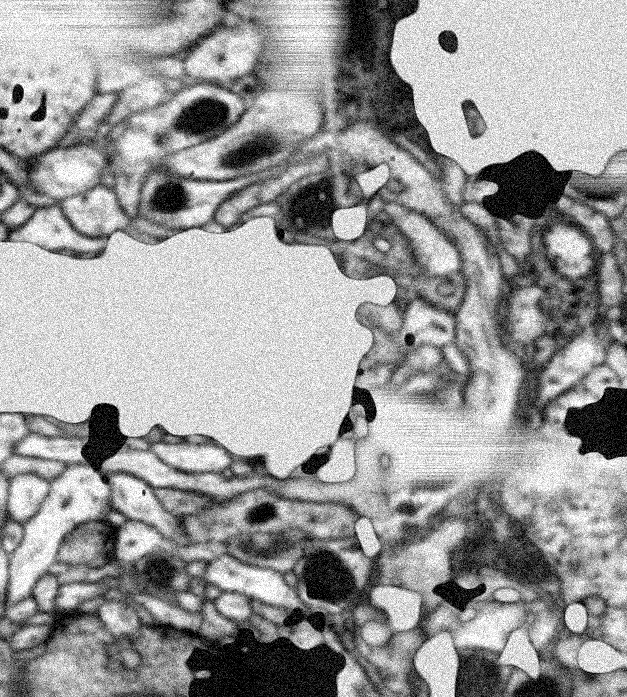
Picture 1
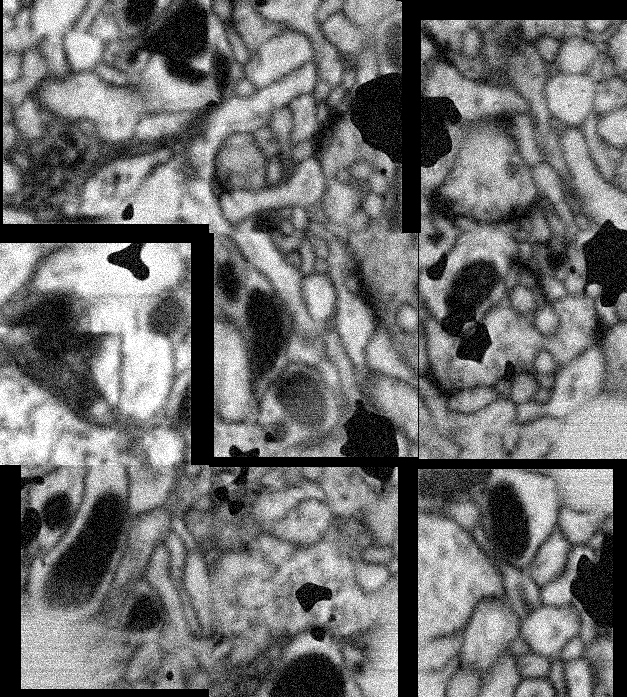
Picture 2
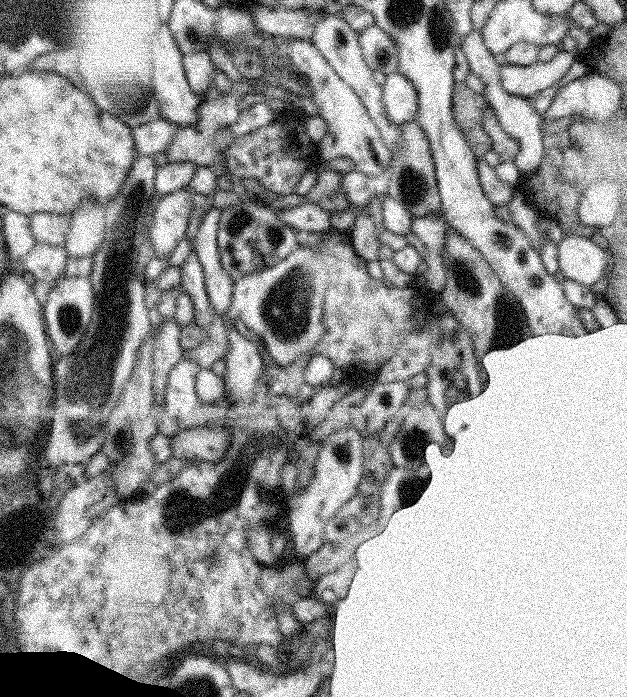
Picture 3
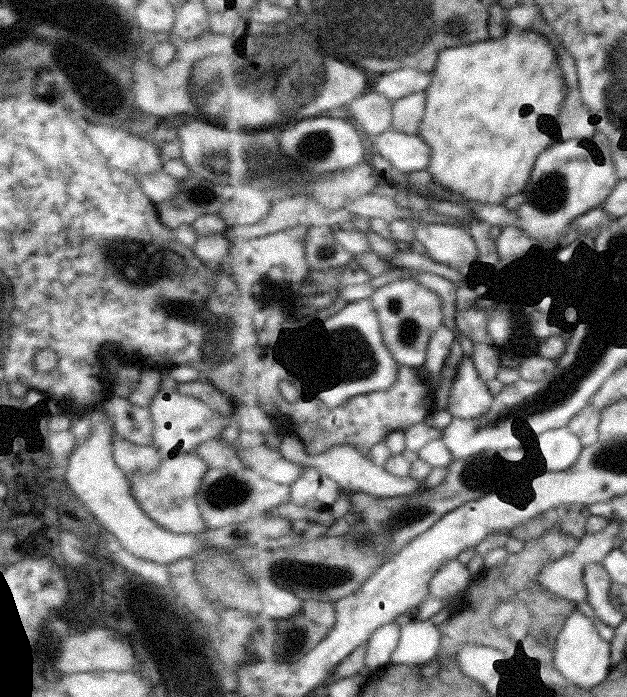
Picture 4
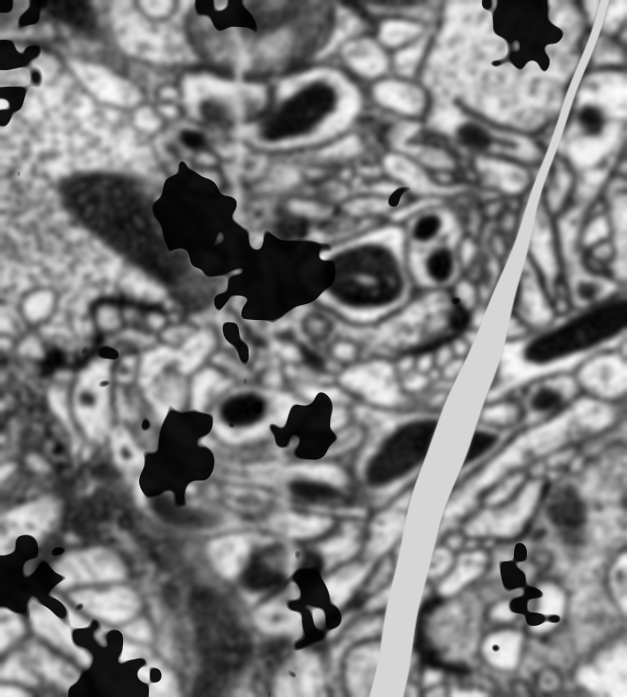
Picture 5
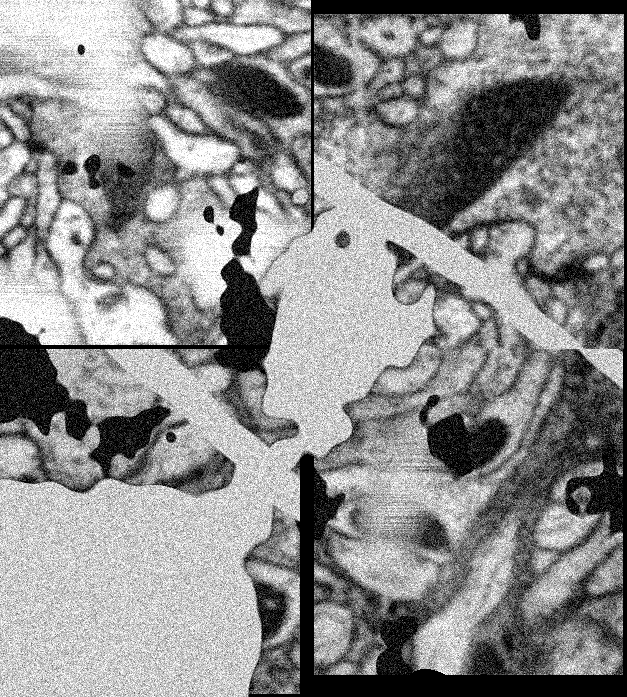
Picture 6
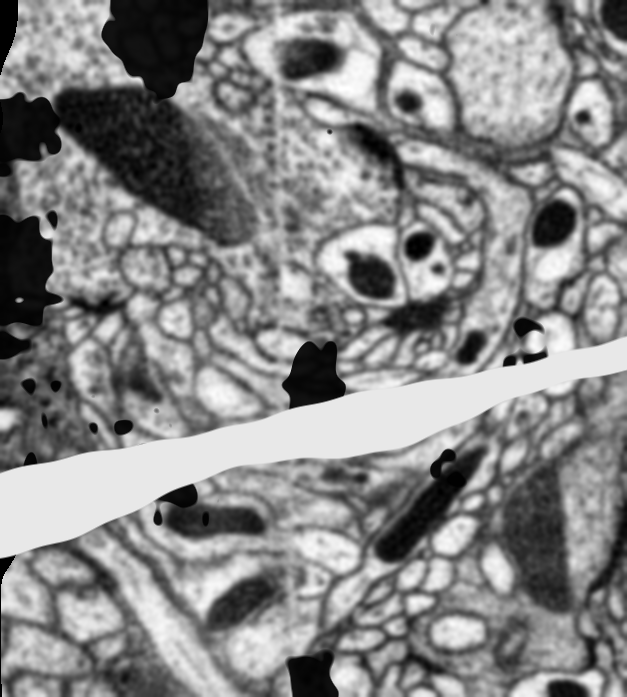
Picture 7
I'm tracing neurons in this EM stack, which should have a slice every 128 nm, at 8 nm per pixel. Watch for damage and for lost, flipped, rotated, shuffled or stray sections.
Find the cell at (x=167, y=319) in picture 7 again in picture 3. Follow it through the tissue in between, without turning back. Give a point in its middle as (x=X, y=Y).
(x=337, y=472)

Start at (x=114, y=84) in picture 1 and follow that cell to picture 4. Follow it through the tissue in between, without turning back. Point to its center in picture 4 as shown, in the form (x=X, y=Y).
(x=406, y=82)

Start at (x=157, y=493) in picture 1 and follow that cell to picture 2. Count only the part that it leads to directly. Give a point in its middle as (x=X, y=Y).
(x=230, y=287)

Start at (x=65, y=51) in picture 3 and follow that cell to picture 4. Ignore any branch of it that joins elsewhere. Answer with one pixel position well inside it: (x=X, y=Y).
(x=576, y=121)

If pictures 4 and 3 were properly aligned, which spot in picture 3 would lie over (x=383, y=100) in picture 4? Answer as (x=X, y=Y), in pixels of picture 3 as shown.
(x=33, y=262)

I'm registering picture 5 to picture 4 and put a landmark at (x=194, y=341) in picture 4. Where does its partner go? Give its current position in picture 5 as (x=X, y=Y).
(x=180, y=283)

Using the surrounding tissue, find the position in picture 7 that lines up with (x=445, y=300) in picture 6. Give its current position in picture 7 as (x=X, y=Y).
(x=193, y=294)

